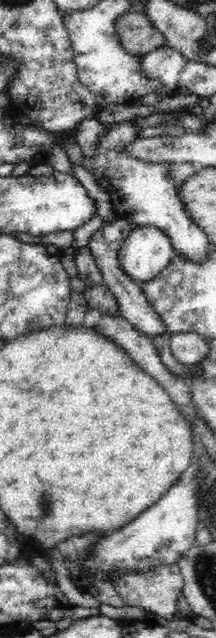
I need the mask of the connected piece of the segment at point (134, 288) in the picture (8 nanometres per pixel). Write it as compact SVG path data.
M107 223L103 226L99 226L99 228L93 232L91 240L89 240L87 245L90 248L90 254L93 255L94 261L97 263L97 266L105 279L107 288L111 289L113 296L117 299L120 307L120 314L123 315L137 331L145 333L152 338L167 334L166 324L155 312L155 309L148 303L146 296L143 294L144 290L141 288L141 284L133 280L132 277L129 276L128 273L125 273L123 268L120 267L118 252L121 250L121 245L128 236L129 229L126 226L123 226L121 239L108 242L107 238L103 235L105 234L106 225Z

